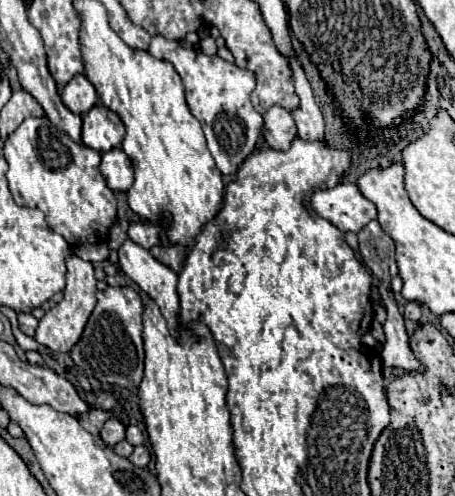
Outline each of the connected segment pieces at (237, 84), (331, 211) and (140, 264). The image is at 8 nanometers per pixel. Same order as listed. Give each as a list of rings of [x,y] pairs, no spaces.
[[[161,35],[151,37],[149,53],[155,59],[169,61],[185,85],[185,97],[191,115],[201,123],[207,147],[223,175],[233,175],[247,159],[247,155],[257,147],[263,135],[263,117],[253,109],[251,91],[255,87],[255,77],[247,69],[239,69],[221,57],[205,55],[195,47],[185,47],[179,41],[167,41]]]
[[[341,183],[333,189],[315,191],[311,197],[311,207],[317,215],[333,223],[343,233],[359,233],[367,223],[377,219],[375,205],[367,201],[353,183]]]
[[[127,239],[127,241],[121,245],[121,249],[119,249],[119,267],[121,267],[121,271],[123,271],[129,279],[133,279],[133,281],[141,287],[141,291],[143,291],[147,297],[151,297],[151,299],[157,303],[161,315],[165,317],[165,321],[167,321],[171,333],[173,333],[175,339],[177,339],[177,337],[179,337],[179,293],[177,293],[177,279],[179,279],[179,277],[177,277],[177,273],[175,273],[173,269],[169,269],[167,265],[159,263],[157,259],[153,259],[147,249],[143,249],[141,245],[137,245],[137,243],[129,241],[129,239]]]

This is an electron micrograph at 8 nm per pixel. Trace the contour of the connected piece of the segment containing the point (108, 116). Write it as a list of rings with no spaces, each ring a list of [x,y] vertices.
[[[97,103],[89,113],[83,115],[83,145],[95,149],[95,151],[111,151],[115,147],[121,147],[121,141],[125,137],[125,127],[117,113],[107,109],[105,105]]]

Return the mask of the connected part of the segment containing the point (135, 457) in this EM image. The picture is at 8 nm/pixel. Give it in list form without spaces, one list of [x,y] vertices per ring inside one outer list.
[[[139,445],[139,447],[135,447],[135,451],[131,453],[129,461],[131,461],[133,465],[137,465],[137,467],[147,467],[149,461],[151,461],[151,451],[149,451],[145,445]]]

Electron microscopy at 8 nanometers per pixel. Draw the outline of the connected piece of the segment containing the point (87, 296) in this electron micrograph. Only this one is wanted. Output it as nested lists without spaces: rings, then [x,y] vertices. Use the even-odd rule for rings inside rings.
[[[71,255],[67,259],[67,287],[65,287],[65,297],[59,305],[55,305],[53,309],[49,309],[45,313],[45,317],[39,321],[35,339],[39,345],[49,347],[55,353],[69,353],[75,343],[79,341],[83,327],[95,307],[95,291],[97,291],[97,279],[93,273],[93,265],[89,261],[83,261],[75,255]]]

